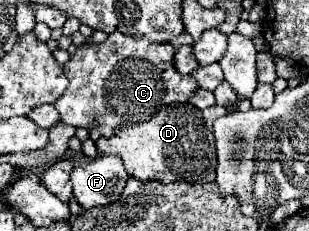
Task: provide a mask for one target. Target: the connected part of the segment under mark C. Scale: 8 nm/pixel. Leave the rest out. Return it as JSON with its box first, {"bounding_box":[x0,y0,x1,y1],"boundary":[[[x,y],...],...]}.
{"bounding_box":[54,32,198,142],"boundary":[[[112,32],[102,44],[88,44],[78,48],[64,64],[64,74],[70,84],[54,104],[60,112],[62,122],[86,128],[90,132],[90,138],[96,142],[102,136],[112,136],[124,124],[138,124],[150,120],[150,116],[154,116],[156,112],[160,112],[160,108],[168,104],[190,102],[190,98],[198,92],[198,84],[196,80],[192,80],[192,76],[182,76],[180,72],[176,72],[176,66],[172,64],[174,52],[176,50],[172,44],[152,44],[146,38],[136,40],[120,32]]]}

